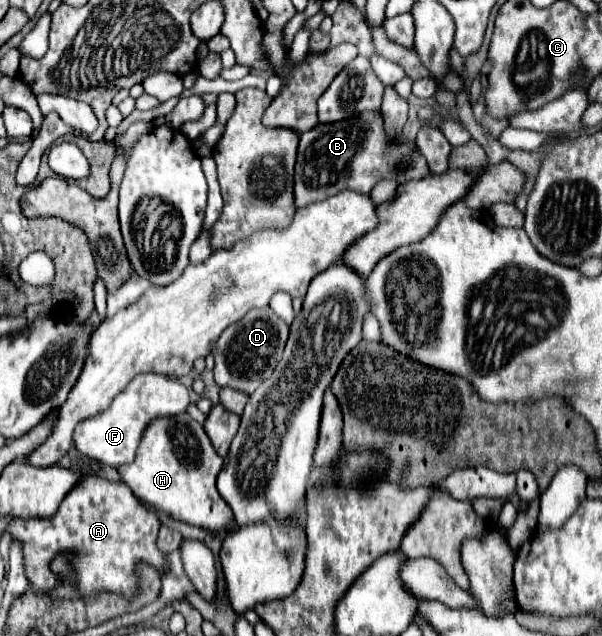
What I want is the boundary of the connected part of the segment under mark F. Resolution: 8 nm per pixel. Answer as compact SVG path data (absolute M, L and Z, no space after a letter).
M156 373L138 375L130 381L130 385L126 385L122 393L118 393L118 397L112 401L112 405L104 413L98 413L90 419L82 419L76 425L74 447L90 459L96 459L110 467L120 467L124 463L134 461L134 453L138 449L142 431L152 419L180 415L186 411L188 403L190 403L188 391L178 379L156 375Z

